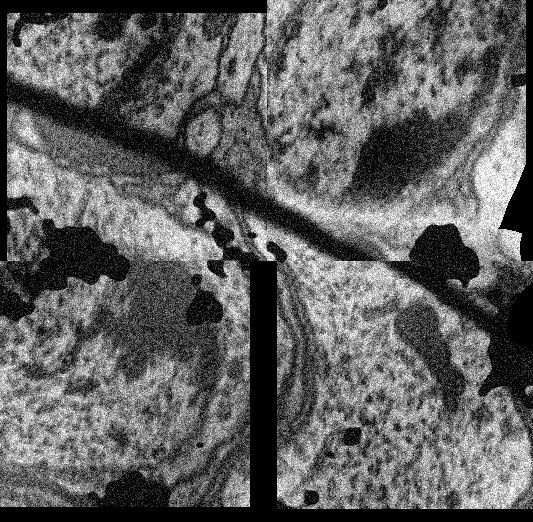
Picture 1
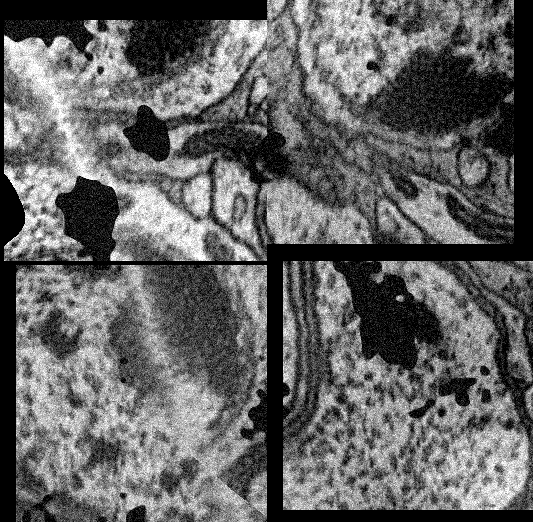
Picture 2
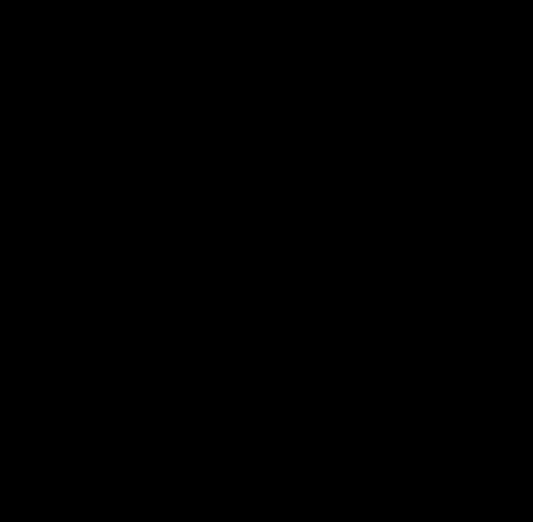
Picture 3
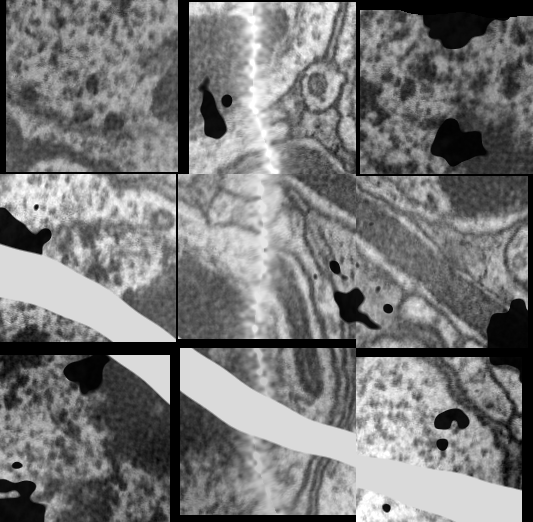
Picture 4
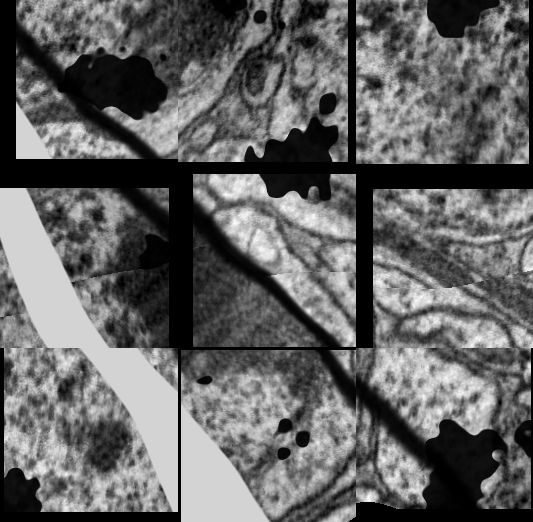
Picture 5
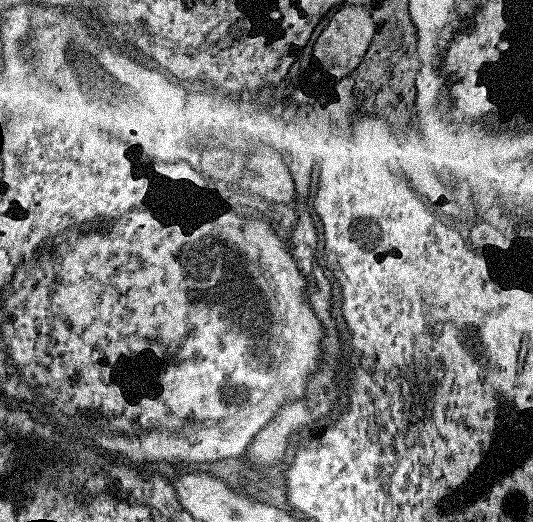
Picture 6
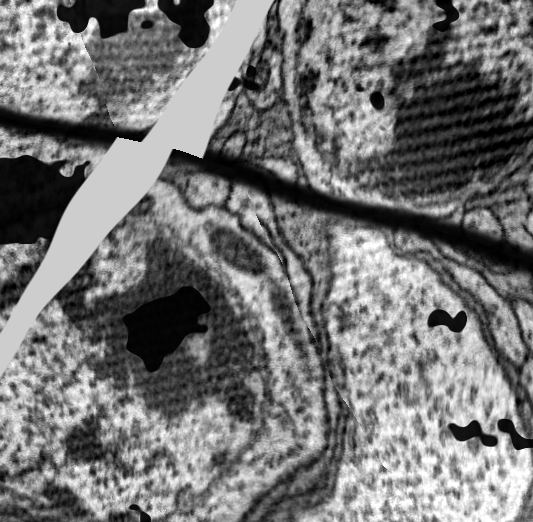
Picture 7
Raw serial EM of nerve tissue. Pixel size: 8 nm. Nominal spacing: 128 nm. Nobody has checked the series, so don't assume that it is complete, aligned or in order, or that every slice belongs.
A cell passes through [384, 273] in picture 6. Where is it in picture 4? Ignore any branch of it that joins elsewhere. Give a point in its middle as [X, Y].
[402, 519]

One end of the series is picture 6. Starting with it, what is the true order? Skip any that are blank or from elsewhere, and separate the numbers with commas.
6, 1, 2, 7, 4, 5

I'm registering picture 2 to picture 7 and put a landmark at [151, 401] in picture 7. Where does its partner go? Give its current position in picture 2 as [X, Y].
[149, 399]

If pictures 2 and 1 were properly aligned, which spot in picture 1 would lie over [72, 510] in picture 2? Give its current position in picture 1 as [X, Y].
[8, 479]

